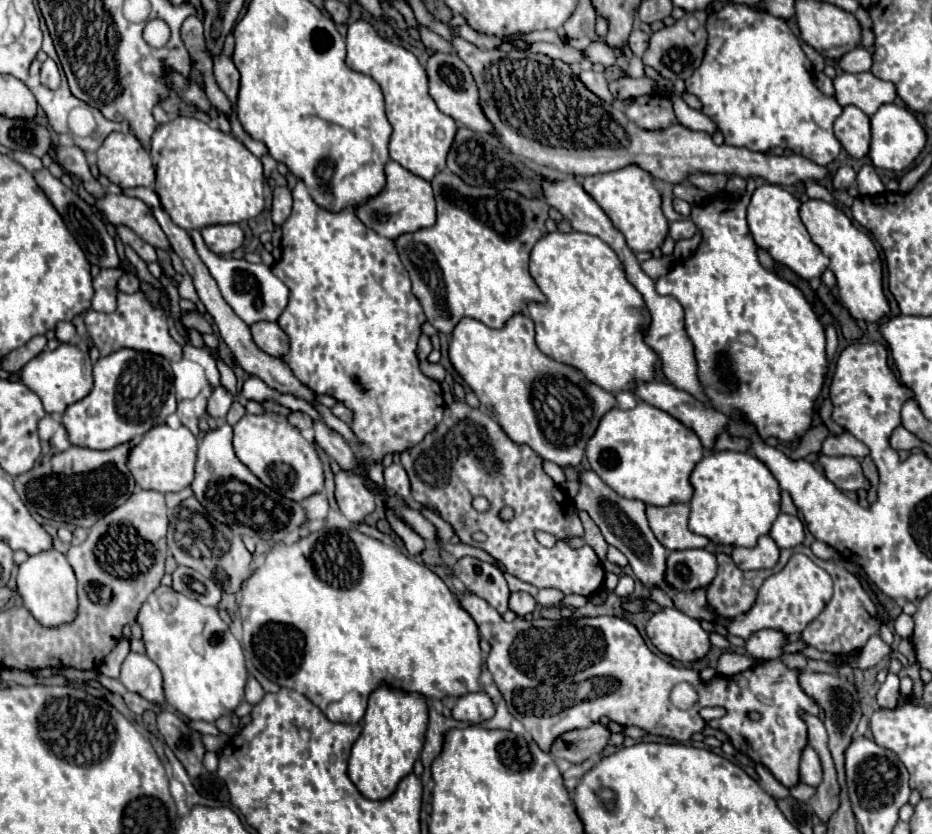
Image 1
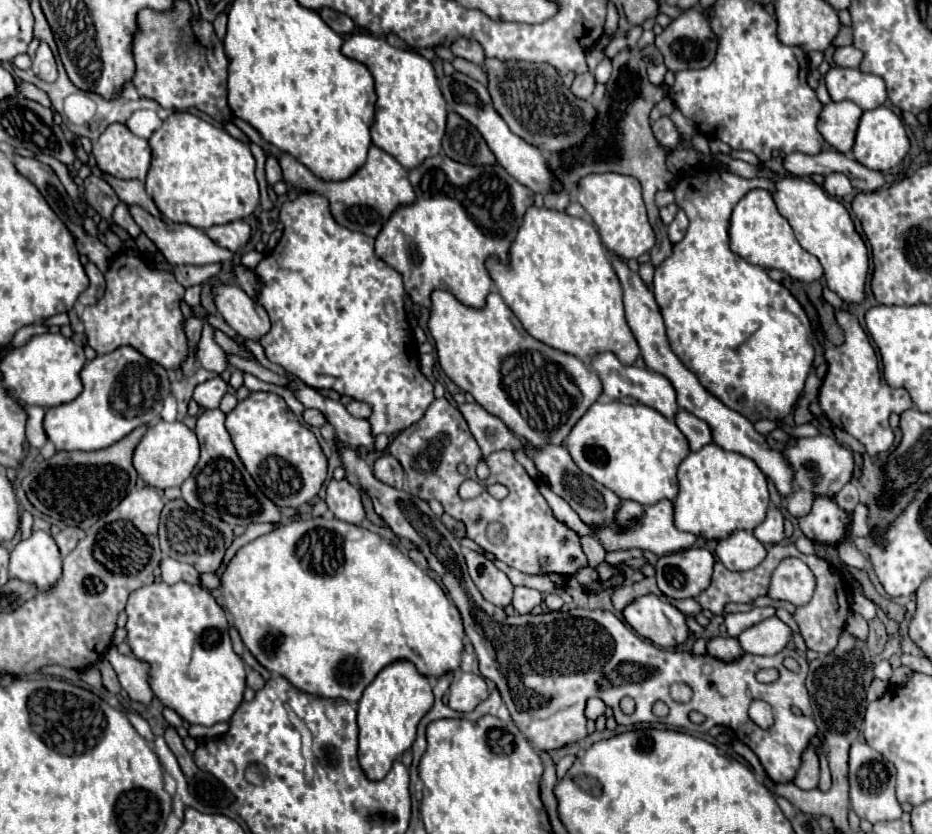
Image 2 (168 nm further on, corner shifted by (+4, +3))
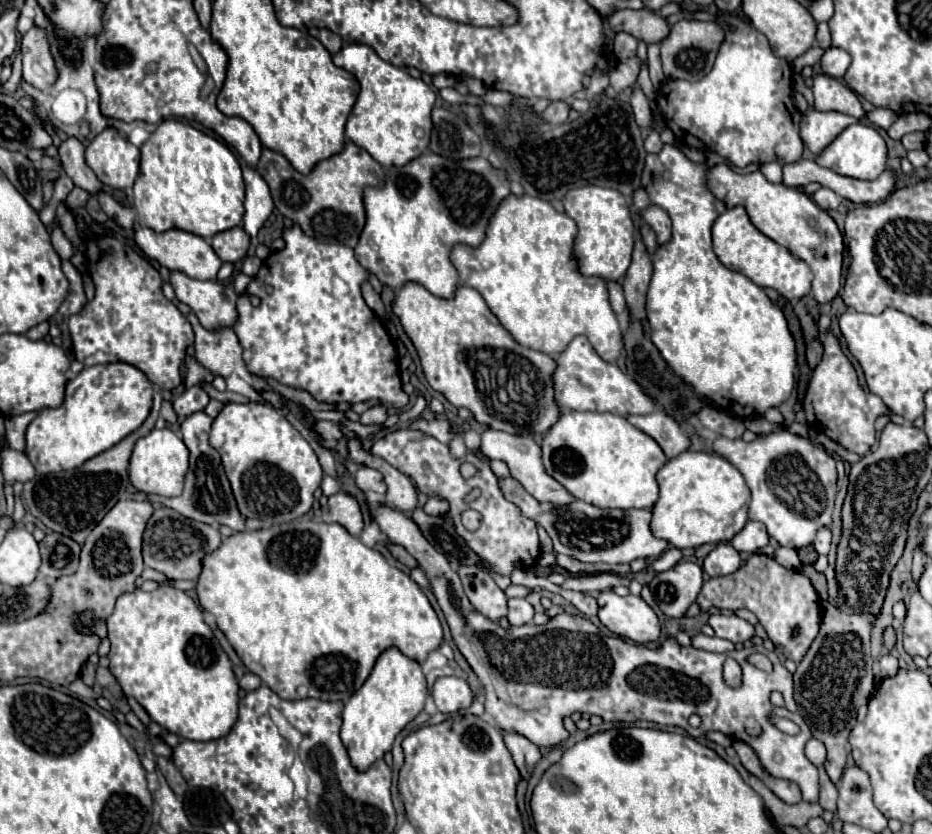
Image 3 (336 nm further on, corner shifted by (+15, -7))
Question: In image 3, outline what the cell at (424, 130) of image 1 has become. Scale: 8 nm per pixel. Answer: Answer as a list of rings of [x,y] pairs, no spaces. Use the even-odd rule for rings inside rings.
[[[351,43],[345,45],[339,53],[333,55],[333,63],[349,73],[355,75],[359,81],[359,95],[357,101],[347,117],[345,123],[345,137],[353,141],[357,147],[369,151],[369,155],[381,163],[383,167],[401,167],[409,163],[411,159],[419,157],[429,147],[429,135],[431,135],[431,109],[435,103],[435,93],[429,85],[425,85],[421,79],[413,79],[407,71],[383,61],[369,45],[363,43]]]

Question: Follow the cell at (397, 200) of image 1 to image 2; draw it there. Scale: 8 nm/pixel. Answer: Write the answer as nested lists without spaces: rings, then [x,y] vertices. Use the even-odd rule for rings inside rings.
[[[376,145],[370,147],[366,165],[346,181],[322,181],[286,153],[280,155],[280,167],[284,173],[284,181],[288,185],[292,185],[298,191],[314,191],[314,193],[326,195],[330,199],[332,215],[340,225],[352,231],[366,233],[370,237],[376,237],[380,233],[388,217],[392,217],[392,213],[400,205],[410,205],[412,201],[416,201],[416,193],[412,189],[412,183],[408,181],[408,171],[392,155],[384,153]]]

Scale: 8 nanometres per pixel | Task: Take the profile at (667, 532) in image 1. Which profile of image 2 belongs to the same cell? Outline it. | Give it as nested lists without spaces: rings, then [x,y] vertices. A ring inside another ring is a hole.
[[[668,499],[658,501],[656,505],[640,505],[636,501],[622,501],[622,507],[616,515],[616,525],[606,527],[606,529],[594,529],[594,531],[598,533],[606,551],[638,547],[638,549],[652,551],[656,555],[668,555],[668,553],[688,549],[696,543],[696,535],[676,529],[676,525],[674,525],[674,505]]]

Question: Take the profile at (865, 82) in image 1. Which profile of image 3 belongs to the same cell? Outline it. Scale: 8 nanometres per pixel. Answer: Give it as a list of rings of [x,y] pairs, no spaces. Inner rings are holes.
[[[815,75],[813,95],[817,111],[839,111],[857,119],[865,117],[865,109],[861,107],[859,97],[839,79],[829,75]]]

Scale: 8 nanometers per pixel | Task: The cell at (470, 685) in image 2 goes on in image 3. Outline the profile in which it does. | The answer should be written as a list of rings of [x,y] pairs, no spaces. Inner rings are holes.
[[[439,677],[433,685],[433,699],[441,713],[455,713],[467,709],[473,701],[473,693],[465,679],[459,677]]]

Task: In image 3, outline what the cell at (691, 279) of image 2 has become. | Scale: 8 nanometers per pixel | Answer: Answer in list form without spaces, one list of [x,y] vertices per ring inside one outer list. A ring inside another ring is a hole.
[[[663,145],[663,149],[659,153],[649,153],[645,157],[645,167],[643,167],[643,173],[641,173],[641,187],[649,193],[649,199],[653,205],[659,205],[663,207],[669,217],[671,217],[671,241],[659,245],[659,249],[655,251],[655,255],[651,257],[653,261],[653,277],[651,277],[651,285],[649,285],[649,291],[647,291],[647,321],[649,321],[649,337],[651,341],[655,343],[655,347],[661,351],[663,359],[669,363],[669,367],[681,375],[687,383],[693,385],[693,389],[705,397],[711,405],[715,405],[717,409],[721,411],[729,411],[731,415],[739,417],[739,419],[751,419],[751,417],[759,417],[763,415],[769,407],[779,407],[783,401],[789,399],[793,387],[795,387],[795,367],[797,367],[797,359],[795,359],[795,341],[787,329],[787,321],[785,321],[785,315],[783,311],[773,305],[769,301],[769,297],[765,295],[765,291],[761,287],[757,287],[751,279],[747,279],[745,275],[737,273],[737,271],[731,271],[727,267],[723,267],[723,263],[717,259],[717,255],[713,253],[711,249],[711,225],[713,221],[727,209],[723,201],[715,199],[713,193],[705,187],[705,165],[697,165],[697,163],[691,163],[675,145]]]

